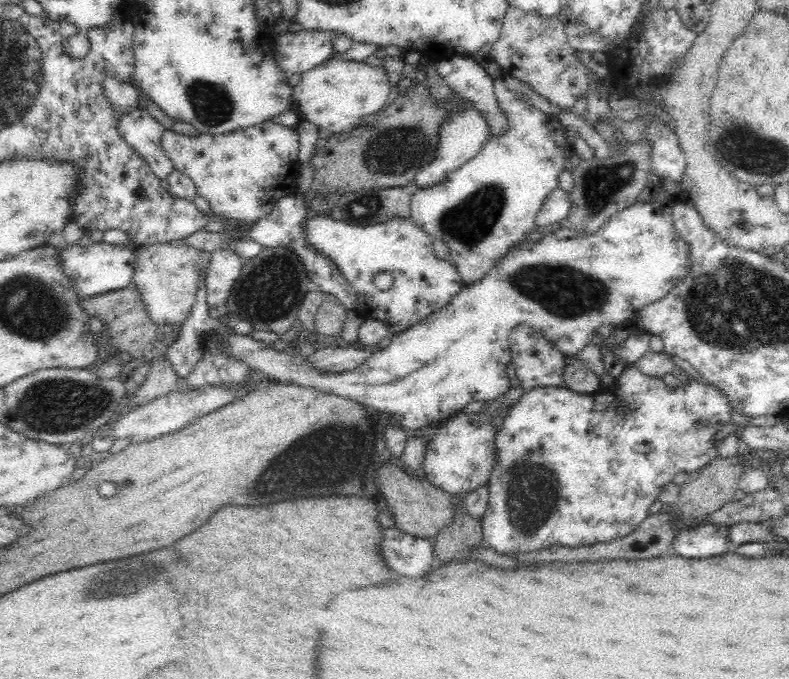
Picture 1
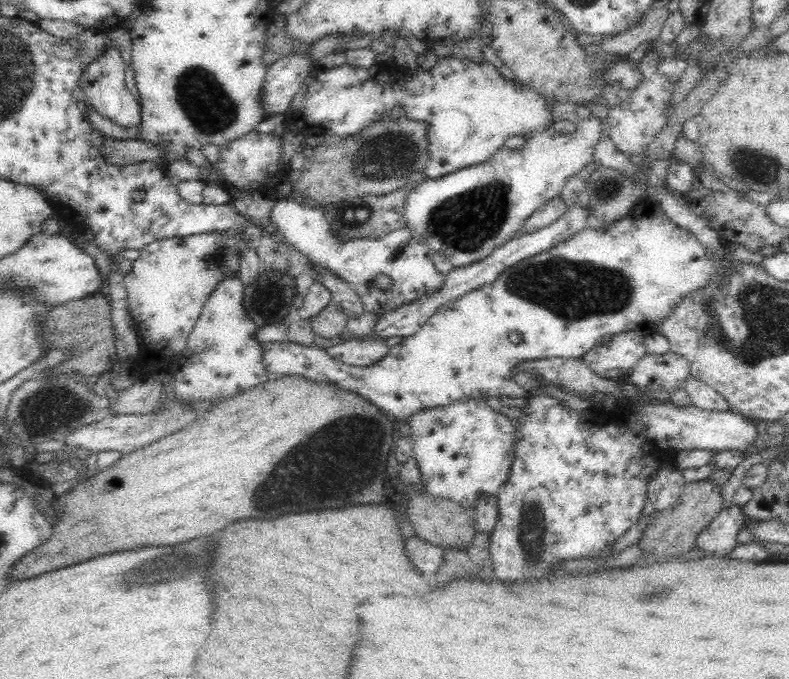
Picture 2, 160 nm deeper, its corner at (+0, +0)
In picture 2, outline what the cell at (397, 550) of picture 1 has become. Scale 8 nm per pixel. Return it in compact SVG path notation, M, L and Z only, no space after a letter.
M419 537L407 538L405 540L405 551L411 563L422 572L422 574L436 574L444 562L443 547L423 541Z

